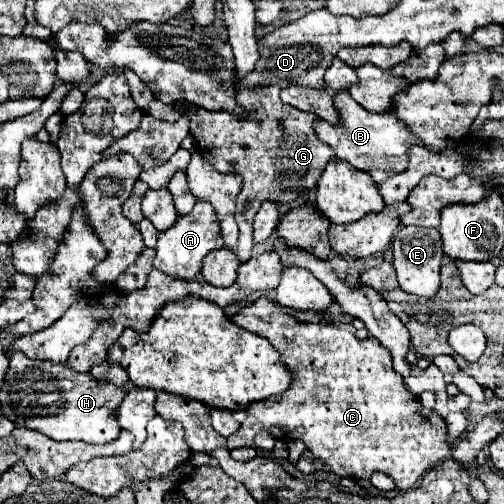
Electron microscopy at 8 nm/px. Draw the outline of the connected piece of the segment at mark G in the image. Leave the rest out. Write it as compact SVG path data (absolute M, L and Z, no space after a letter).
M279 85L240 91L236 95L236 103L250 111L248 119L236 119L236 115L228 115L228 111L214 113L204 109L198 109L190 119L190 135L196 139L198 153L208 159L216 171L242 177L242 191L236 199L236 223L240 227L240 239L238 247L234 249L242 263L250 259L250 249L254 245L252 221L260 209L260 203L264 199L286 203L290 201L290 193L296 189L308 189L312 185L316 187L326 163L334 159L332 149L320 143L314 135L312 123L316 115L284 105L280 92Z

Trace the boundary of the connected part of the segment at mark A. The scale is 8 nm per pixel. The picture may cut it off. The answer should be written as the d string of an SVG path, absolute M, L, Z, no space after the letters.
M197 201L194 209L180 217L174 227L160 231L158 233L158 247L156 247L156 257L154 261L158 261L158 271L174 277L174 279L194 279L194 275L200 273L202 269L202 259L214 251L214 249L222 249L224 241L222 241L222 233L220 233L220 225L216 219L214 209L210 207L210 203L200 203Z

